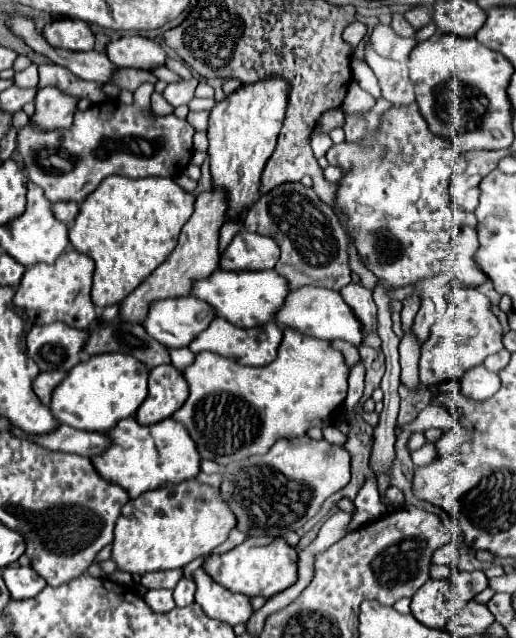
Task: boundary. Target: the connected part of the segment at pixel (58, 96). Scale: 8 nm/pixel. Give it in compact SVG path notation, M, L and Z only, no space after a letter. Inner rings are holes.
M43 87L37 93L35 115L31 117L41 129L67 129L73 123L79 97L63 93L59 87Z

